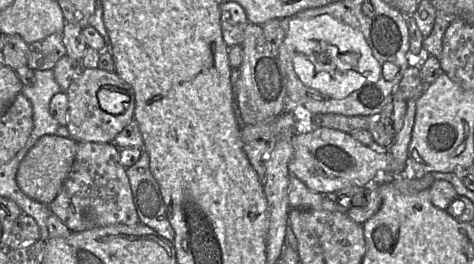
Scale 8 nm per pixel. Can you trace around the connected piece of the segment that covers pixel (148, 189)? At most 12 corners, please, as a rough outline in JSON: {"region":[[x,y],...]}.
{"region":[[146,151],[126,169],[140,223],[173,243]]}

